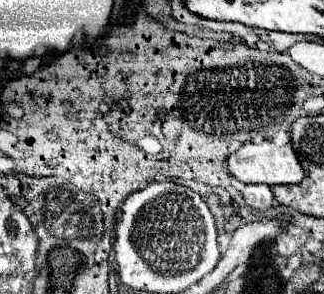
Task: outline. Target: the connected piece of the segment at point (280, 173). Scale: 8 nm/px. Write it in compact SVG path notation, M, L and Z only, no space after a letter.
M263 141L263 143L245 143L241 145L235 153L227 157L227 169L229 173L243 181L243 183L265 183L265 185L293 185L303 179L303 169L297 159L297 155L291 151L289 145L275 145L273 141Z

